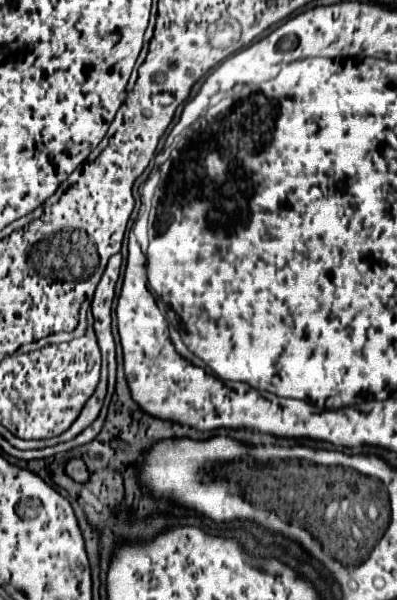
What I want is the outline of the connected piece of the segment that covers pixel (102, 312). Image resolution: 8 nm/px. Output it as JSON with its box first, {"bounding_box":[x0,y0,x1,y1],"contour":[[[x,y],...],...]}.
{"bounding_box":[91,253,122,351],"contour":[[[120,253],[113,255],[109,259],[109,265],[101,277],[91,303],[93,309],[93,317],[95,317],[95,333],[99,339],[101,349],[111,351],[111,347],[115,347],[113,343],[113,333],[111,333],[111,305],[113,305],[113,297],[115,297],[115,285],[121,271],[122,255]]]}

